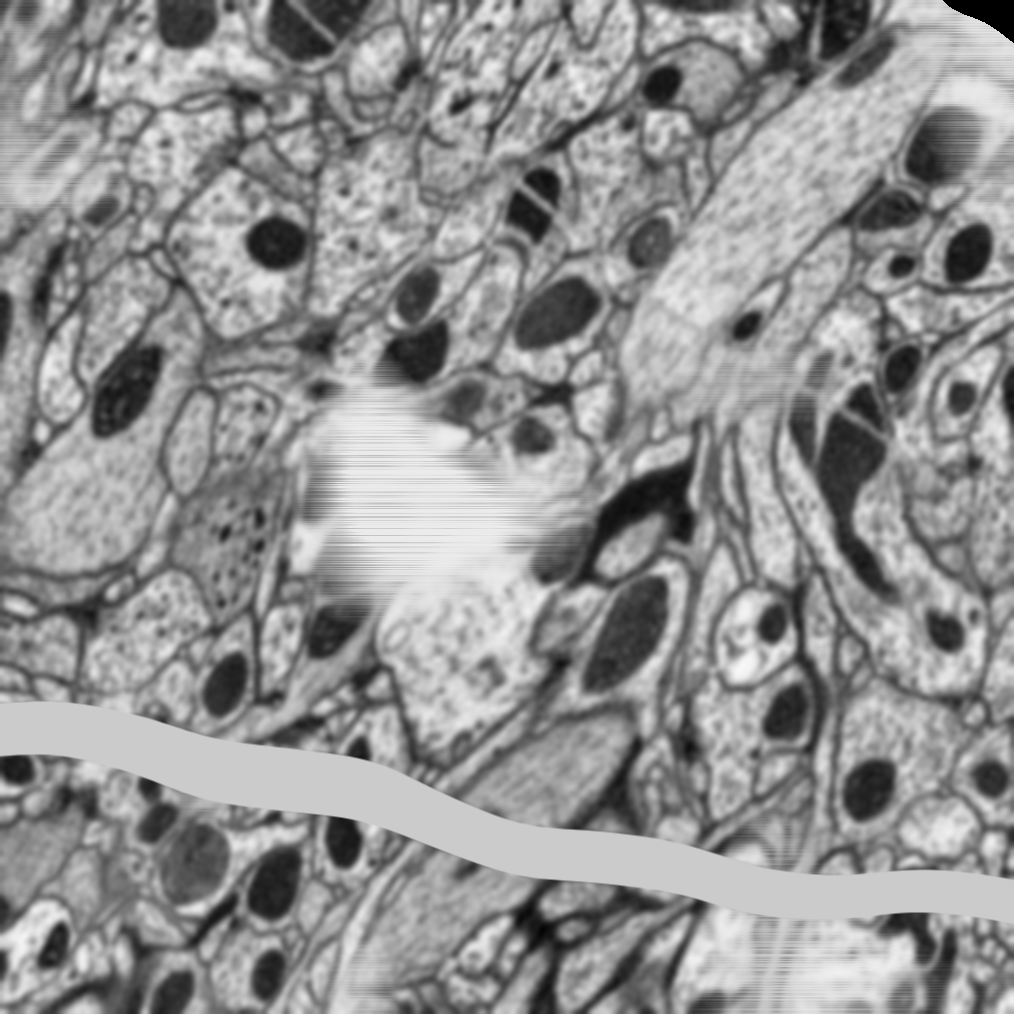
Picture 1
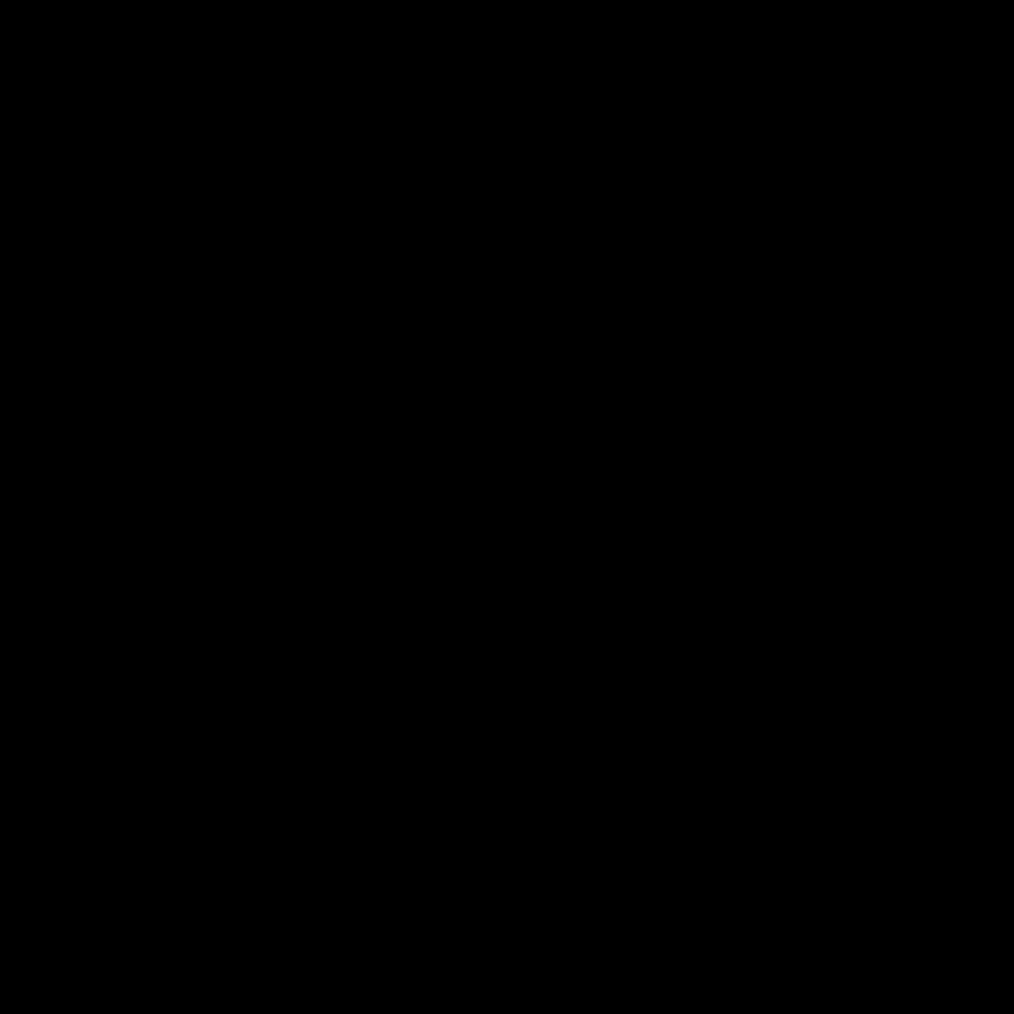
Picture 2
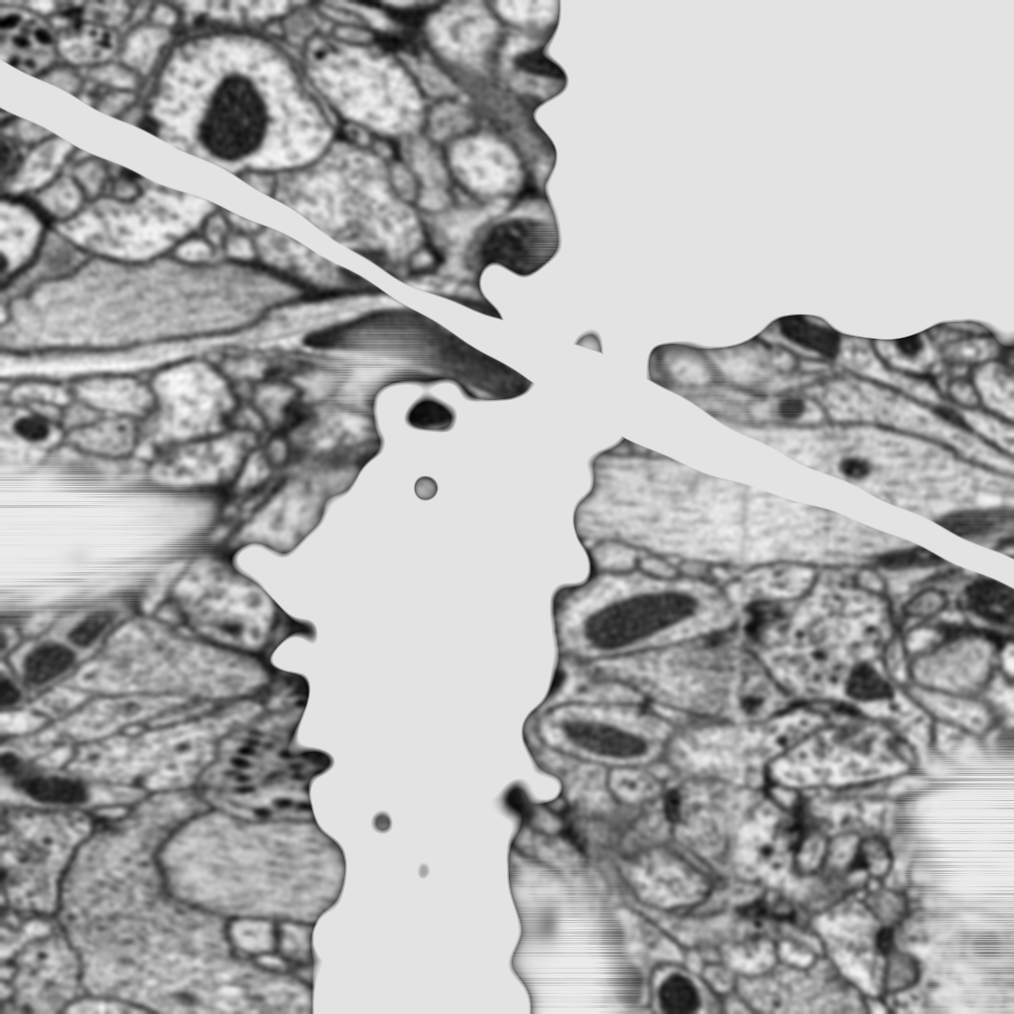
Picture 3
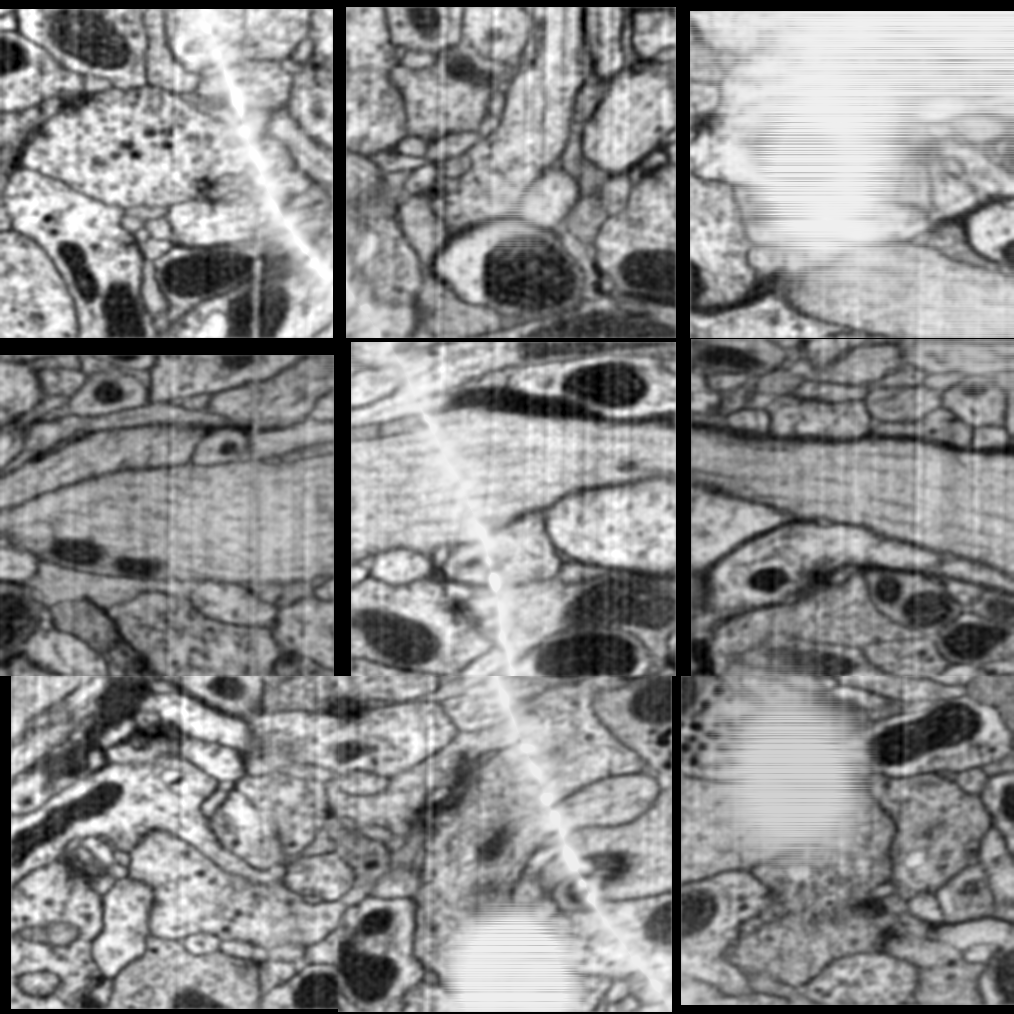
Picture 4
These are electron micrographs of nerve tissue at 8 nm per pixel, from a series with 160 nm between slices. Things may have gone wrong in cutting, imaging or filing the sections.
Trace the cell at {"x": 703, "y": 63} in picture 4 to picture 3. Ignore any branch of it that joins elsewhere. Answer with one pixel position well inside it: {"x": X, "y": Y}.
{"x": 298, "y": 24}

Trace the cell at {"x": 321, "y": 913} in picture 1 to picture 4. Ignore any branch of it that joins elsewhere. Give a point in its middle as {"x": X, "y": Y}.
{"x": 897, "y": 404}

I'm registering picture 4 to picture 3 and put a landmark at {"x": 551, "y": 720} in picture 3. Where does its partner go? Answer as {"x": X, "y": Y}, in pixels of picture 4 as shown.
{"x": 450, "y": 719}

